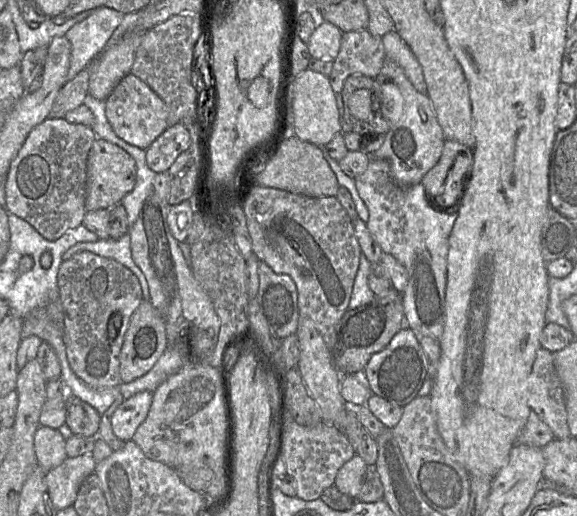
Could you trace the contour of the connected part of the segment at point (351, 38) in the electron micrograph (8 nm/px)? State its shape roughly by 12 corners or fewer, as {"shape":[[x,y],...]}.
{"shape":[[367,29],[343,33],[328,77],[334,93],[352,74],[375,78],[385,59]]}

